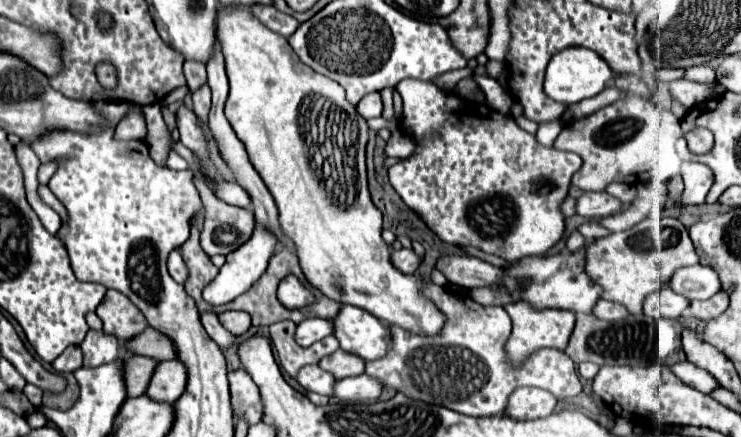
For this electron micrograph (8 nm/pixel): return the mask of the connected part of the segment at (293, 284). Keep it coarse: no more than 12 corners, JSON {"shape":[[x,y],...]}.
{"shape":[[286,276],[278,286],[278,300],[286,308],[312,304],[314,296]]}

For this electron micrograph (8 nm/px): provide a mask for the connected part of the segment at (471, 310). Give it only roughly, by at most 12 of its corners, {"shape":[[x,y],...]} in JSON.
{"shape":[[424,282],[438,336],[392,326],[366,374],[412,400],[502,414],[518,386],[582,392],[562,350],[508,366],[510,316]]}

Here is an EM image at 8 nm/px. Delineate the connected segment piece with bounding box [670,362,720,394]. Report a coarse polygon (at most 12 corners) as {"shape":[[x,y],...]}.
{"shape":[[690,364],[670,366],[682,382],[710,394],[720,388],[710,372]]}

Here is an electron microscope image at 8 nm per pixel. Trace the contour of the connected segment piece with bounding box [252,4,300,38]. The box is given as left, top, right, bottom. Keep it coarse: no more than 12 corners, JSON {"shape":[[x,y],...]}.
{"shape":[[254,4],[252,12],[264,26],[286,36],[300,22],[274,6]]}

